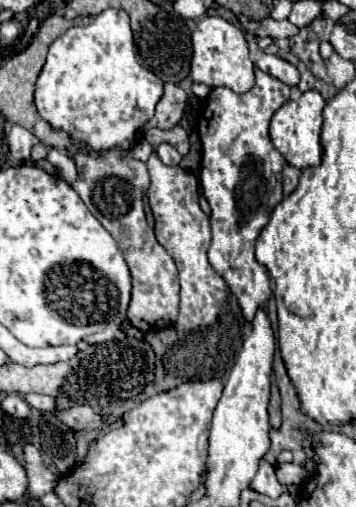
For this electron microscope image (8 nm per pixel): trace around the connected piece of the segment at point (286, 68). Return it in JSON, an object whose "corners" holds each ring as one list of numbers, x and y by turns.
{"corners":[[263,53,261,59,257,61,257,67,273,77,277,77,279,81,287,83,287,85,297,85,299,83,299,71,295,65,291,65,289,61,277,57,277,55,267,55]]}

